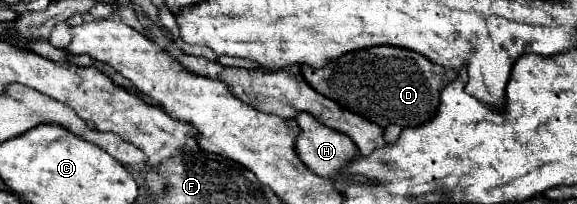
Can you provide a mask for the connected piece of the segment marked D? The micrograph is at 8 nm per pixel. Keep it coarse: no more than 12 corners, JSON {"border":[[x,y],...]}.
{"border":[[370,47],[322,69],[318,93],[380,127],[436,115],[458,73]]}

